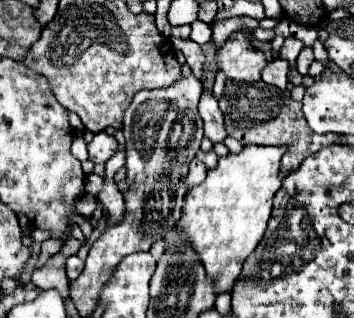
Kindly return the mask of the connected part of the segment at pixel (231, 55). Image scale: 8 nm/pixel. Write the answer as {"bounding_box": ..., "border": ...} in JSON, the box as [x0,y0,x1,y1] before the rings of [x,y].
{"bounding_box":[217,31,267,81],"border":[[[235,31],[217,51],[217,67],[235,81],[259,81],[261,69],[267,65],[265,55],[255,49],[245,31]]]}

